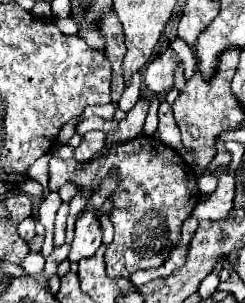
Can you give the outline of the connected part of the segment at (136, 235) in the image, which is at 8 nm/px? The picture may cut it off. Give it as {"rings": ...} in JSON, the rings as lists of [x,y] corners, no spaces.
{"rings":[[[140,136],[128,143],[102,149],[92,161],[50,159],[50,191],[58,191],[64,183],[75,183],[81,190],[95,192],[111,170],[118,172],[118,187],[112,191],[110,221],[114,225],[114,241],[106,247],[106,271],[110,277],[130,277],[134,271],[160,267],[172,247],[180,239],[180,227],[198,203],[198,183],[194,169],[178,151],[162,145],[154,137]]]}

